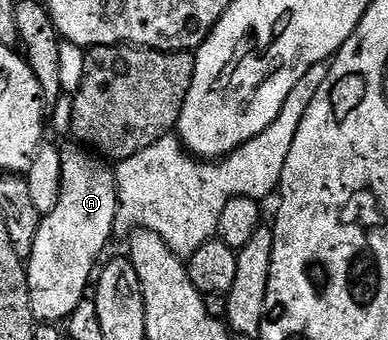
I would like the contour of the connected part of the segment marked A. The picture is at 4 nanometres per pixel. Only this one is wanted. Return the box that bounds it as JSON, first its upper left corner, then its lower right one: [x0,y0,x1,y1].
[27,144,117,323]

